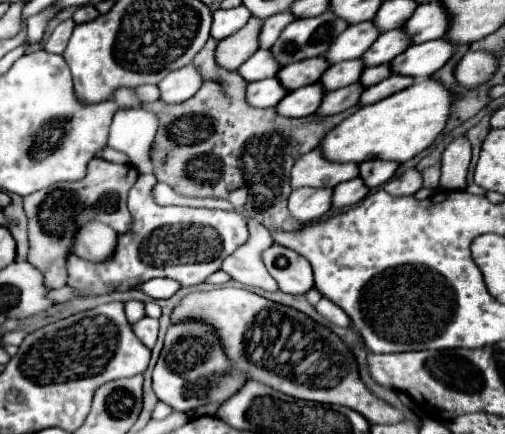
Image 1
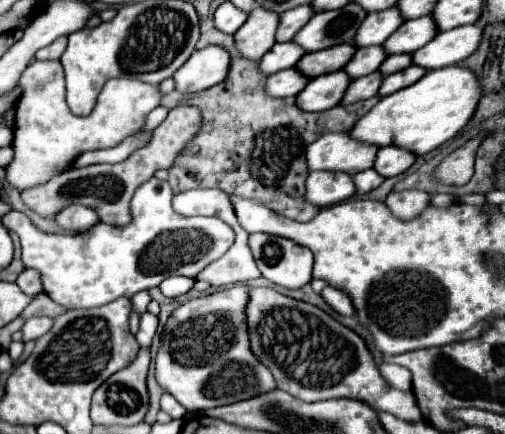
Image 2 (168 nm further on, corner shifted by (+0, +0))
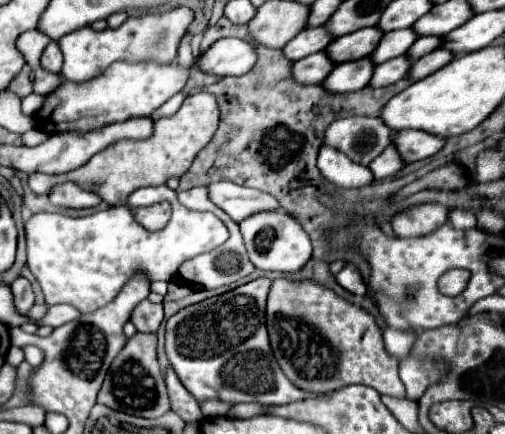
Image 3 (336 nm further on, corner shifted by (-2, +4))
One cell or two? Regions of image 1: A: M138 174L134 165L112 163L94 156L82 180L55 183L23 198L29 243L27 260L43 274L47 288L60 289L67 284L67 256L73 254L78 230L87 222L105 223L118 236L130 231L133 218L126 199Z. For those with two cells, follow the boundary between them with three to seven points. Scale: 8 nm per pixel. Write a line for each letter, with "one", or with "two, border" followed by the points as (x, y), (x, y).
A: one

